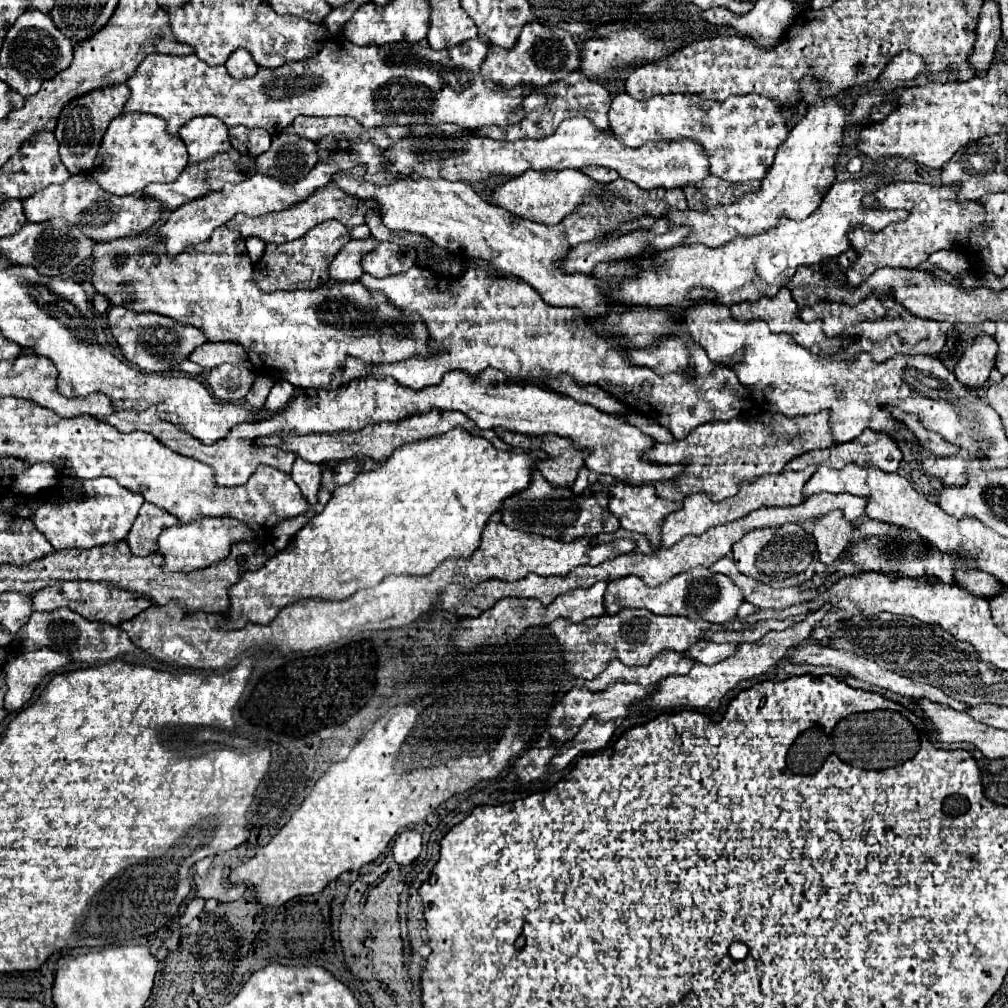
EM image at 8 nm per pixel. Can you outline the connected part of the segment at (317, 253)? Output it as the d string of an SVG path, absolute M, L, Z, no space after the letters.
M324 220L316 224L316 228L308 230L308 236L302 236L294 242L284 244L268 244L264 250L264 256L254 264L254 280L258 288L264 292L274 290L314 290L328 282L328 266L330 260L340 252L340 248L350 240L348 228L340 224L338 220Z

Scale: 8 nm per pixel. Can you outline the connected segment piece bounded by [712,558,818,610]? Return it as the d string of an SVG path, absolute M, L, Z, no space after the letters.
M720 558L714 566L712 572L722 572L726 576L730 576L734 580L734 584L744 592L744 600L758 606L758 608L774 608L774 610L782 610L788 608L792 604L800 604L804 600L810 600L818 594L818 590L802 590L798 586L782 588L776 590L764 582L758 582L754 578L744 576L732 558Z

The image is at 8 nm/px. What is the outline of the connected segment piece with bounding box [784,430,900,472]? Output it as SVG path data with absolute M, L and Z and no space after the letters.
M864 430L852 442L836 444L836 446L826 448L826 450L812 450L812 452L806 452L804 456L798 456L796 460L792 460L784 468L784 472L786 470L804 470L806 466L820 466L820 464L826 464L828 468L842 468L842 464L848 464L848 462L854 462L858 466L878 466L884 472L896 472L898 464L900 464L900 448L898 448L896 440L892 436L888 436L888 434L874 432L874 430Z

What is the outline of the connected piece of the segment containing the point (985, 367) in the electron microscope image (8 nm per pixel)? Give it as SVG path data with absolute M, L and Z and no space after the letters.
M988 334L976 336L954 366L956 378L970 388L982 386L988 380L990 370L994 368L996 352L998 352L998 344L994 342L992 336Z

